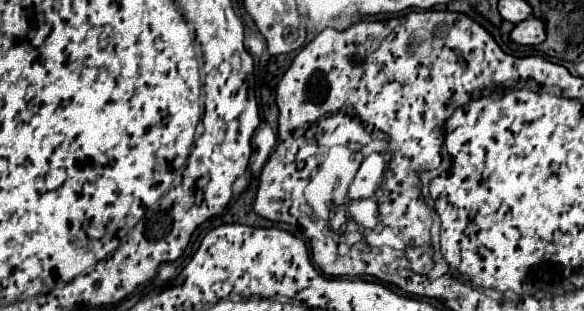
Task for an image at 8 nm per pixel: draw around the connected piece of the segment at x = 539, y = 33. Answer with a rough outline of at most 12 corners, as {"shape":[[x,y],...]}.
{"shape":[[527,18],[511,30],[511,40],[535,46],[545,40],[545,24]]}

